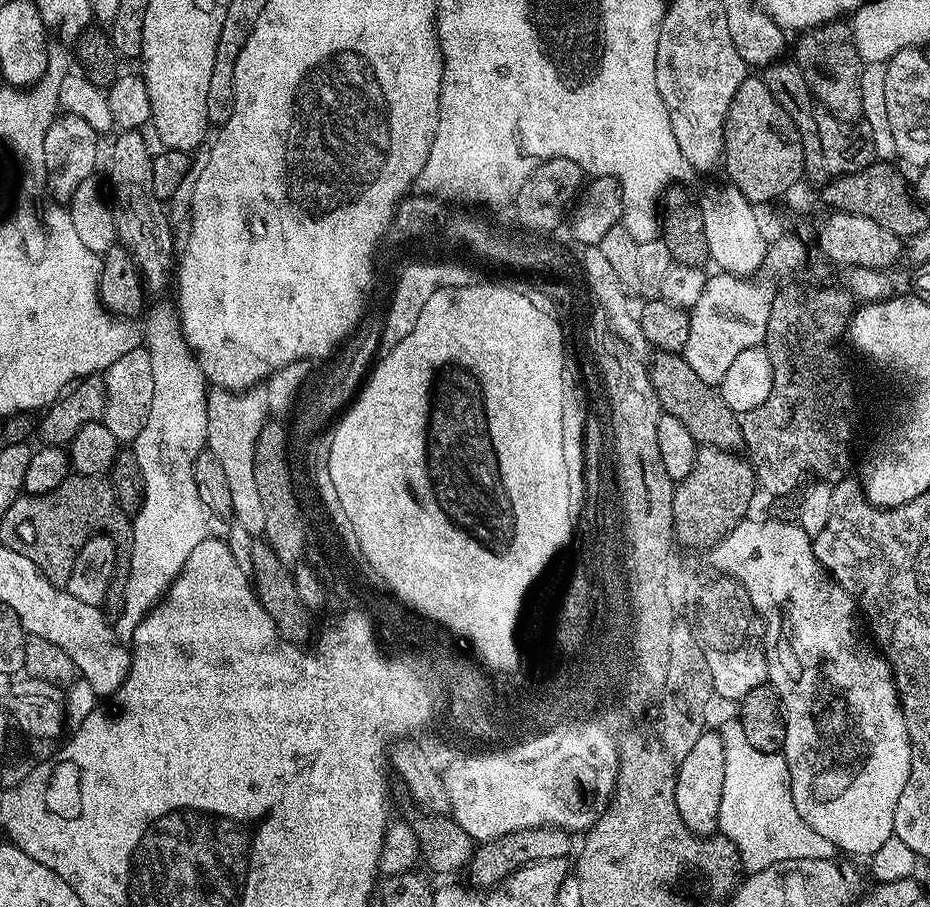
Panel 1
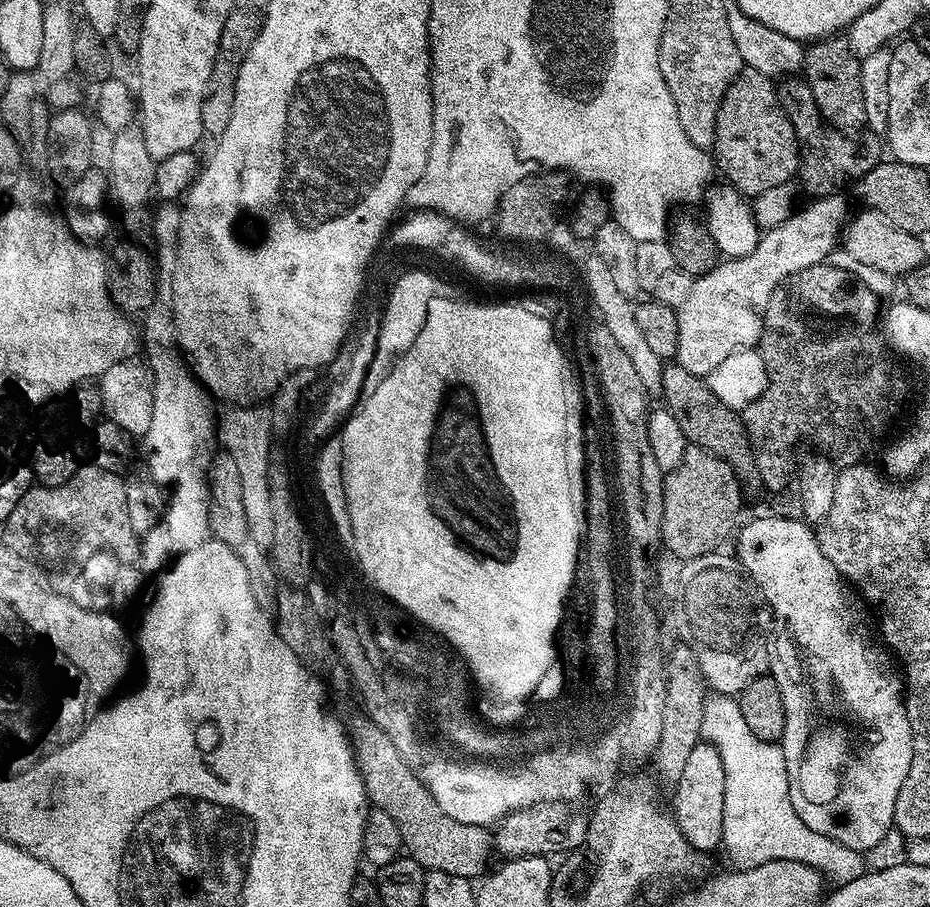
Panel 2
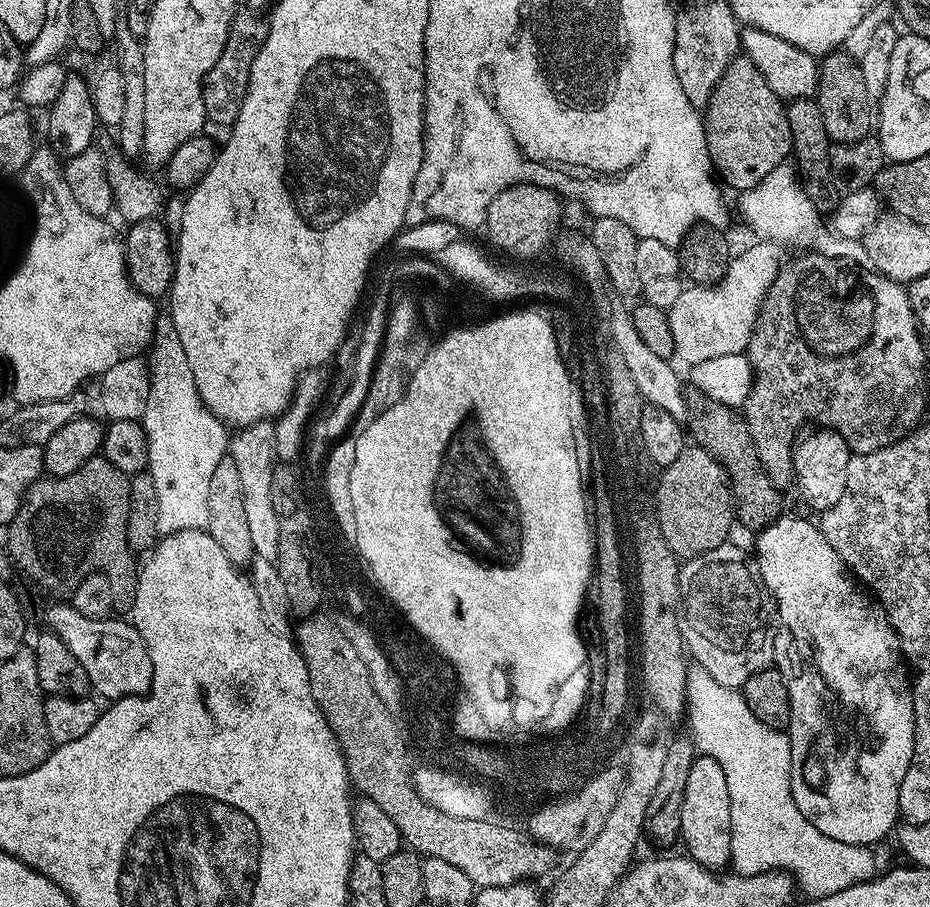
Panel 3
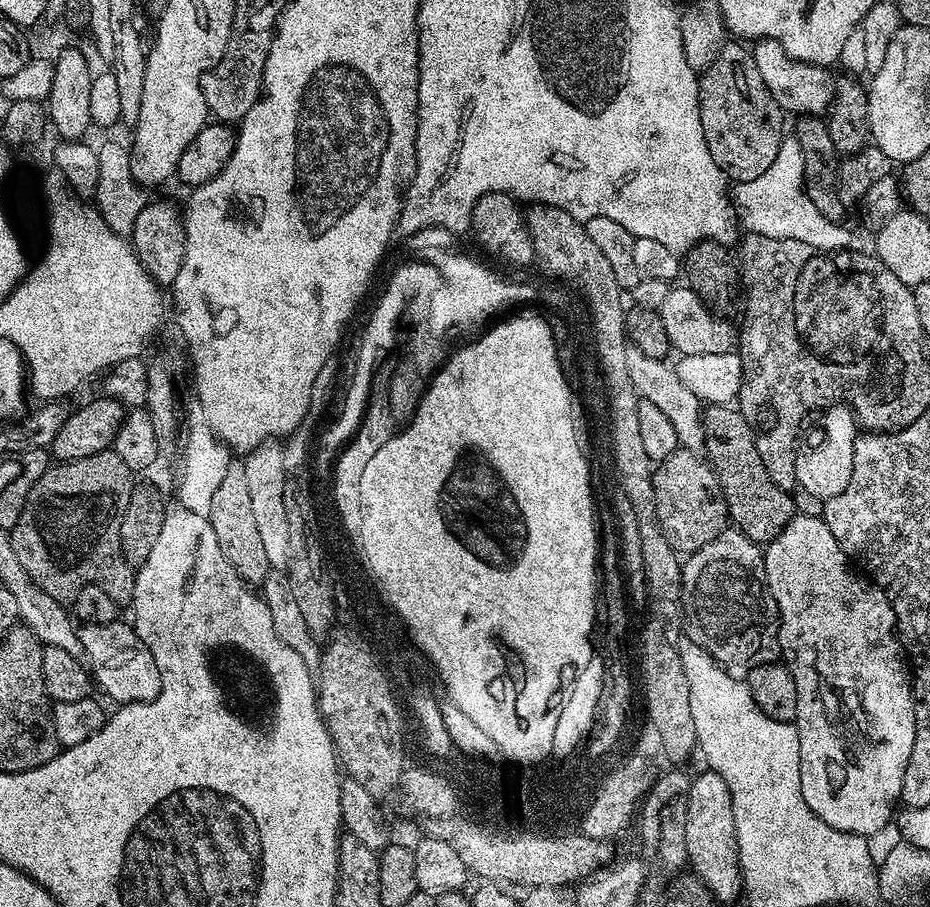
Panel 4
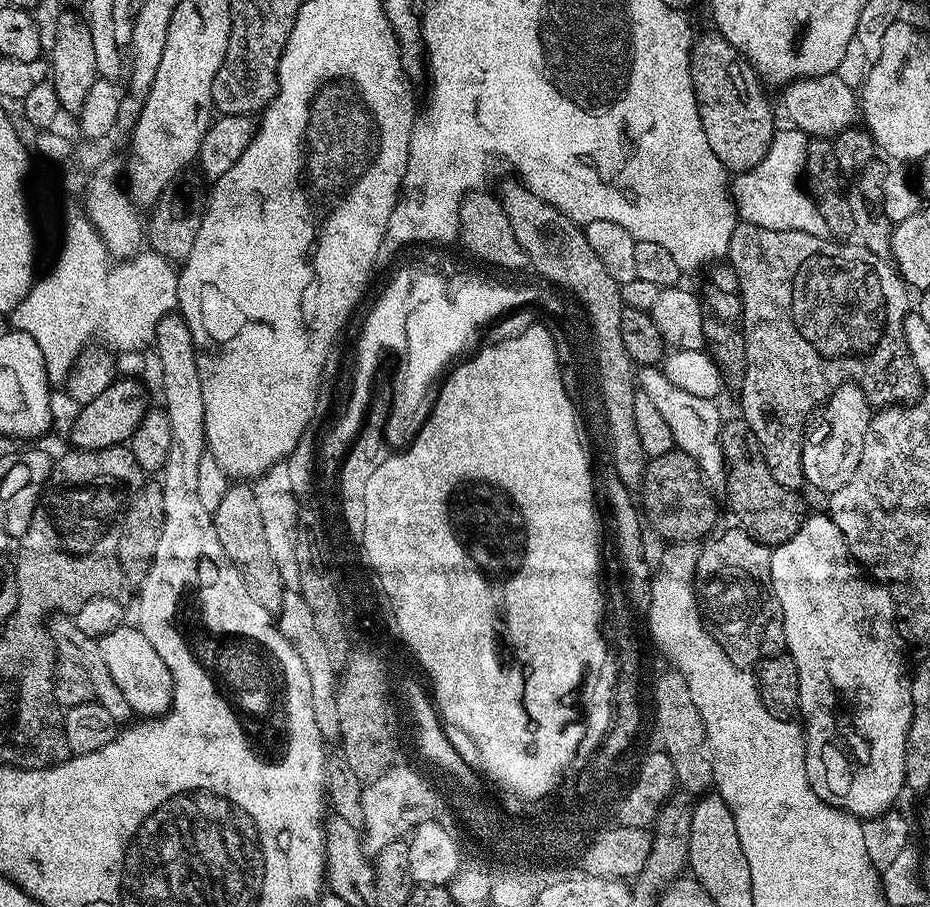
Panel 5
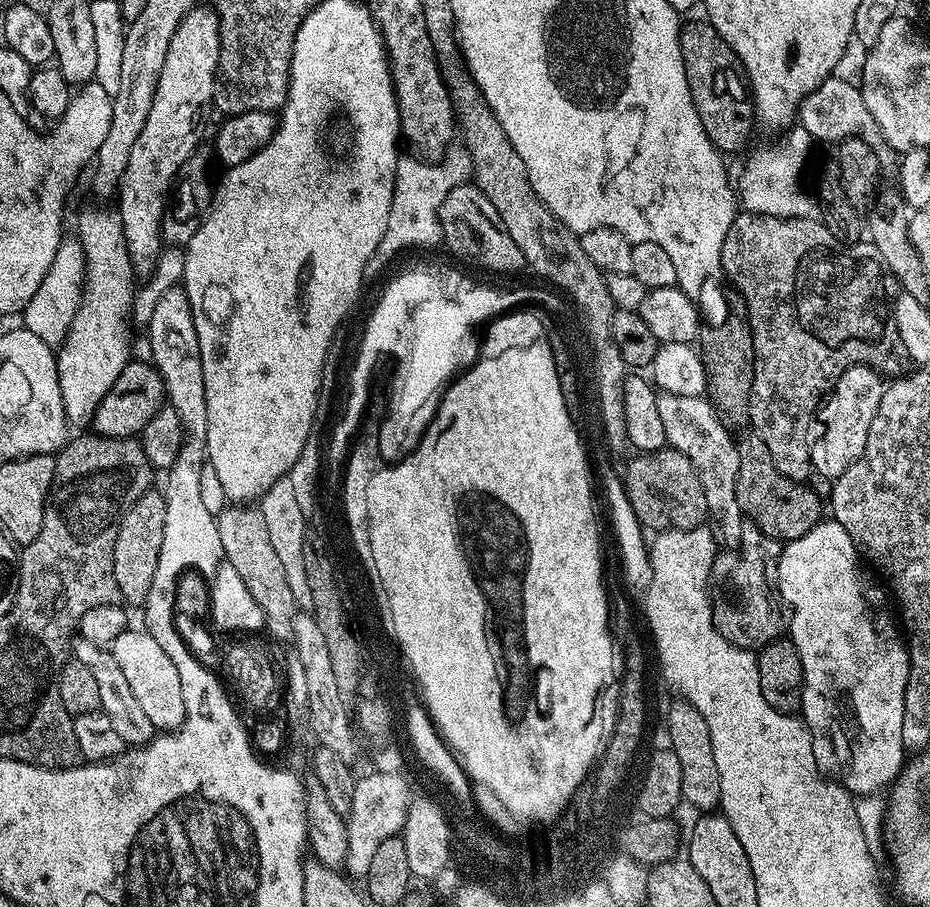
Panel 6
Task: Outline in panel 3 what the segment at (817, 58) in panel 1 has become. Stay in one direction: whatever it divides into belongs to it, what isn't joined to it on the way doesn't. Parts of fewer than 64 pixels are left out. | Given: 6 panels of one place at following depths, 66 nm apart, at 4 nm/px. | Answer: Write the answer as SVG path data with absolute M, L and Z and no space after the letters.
M843 50L829 52L818 64L820 73L816 83L815 101L822 110L828 139L838 144L858 142L874 128L874 102L866 94L859 60Z

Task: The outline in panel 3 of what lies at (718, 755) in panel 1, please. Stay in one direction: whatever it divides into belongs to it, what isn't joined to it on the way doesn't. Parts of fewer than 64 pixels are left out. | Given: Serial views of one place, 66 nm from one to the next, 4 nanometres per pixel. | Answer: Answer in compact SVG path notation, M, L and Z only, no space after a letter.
M700 754L693 759L686 778L686 795L682 798L682 826L679 839L684 840L687 855L710 872L719 873L732 863L730 842L730 789L726 787L726 774L714 758Z

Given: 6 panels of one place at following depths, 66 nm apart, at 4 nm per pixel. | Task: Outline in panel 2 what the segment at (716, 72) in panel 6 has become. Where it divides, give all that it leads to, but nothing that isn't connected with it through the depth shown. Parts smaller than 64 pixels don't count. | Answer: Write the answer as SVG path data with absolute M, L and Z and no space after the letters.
M741 68L739 74L730 82L716 115L716 141L712 143L714 164L724 171L723 179L732 184L745 198L755 198L771 188L787 185L788 179L795 177L800 170L800 147L790 126L790 118L782 110L776 97L776 84L769 77L753 68Z

